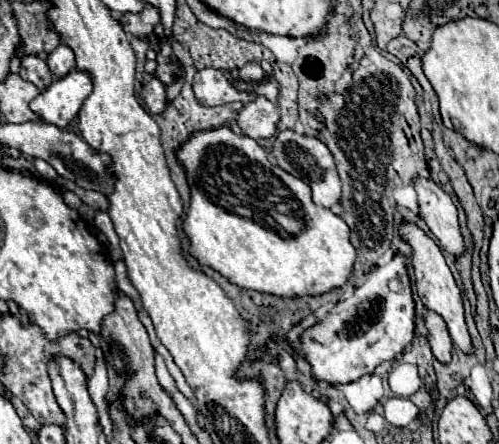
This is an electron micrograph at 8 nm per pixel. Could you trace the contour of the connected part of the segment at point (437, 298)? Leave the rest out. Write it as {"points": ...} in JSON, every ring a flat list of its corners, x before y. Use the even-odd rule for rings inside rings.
{"points":[[403,223,399,231,401,231,403,239,407,239,409,245,413,247,413,259,411,259,411,263,413,263,413,269,415,269,417,293,419,293,423,305,443,317,443,321,447,323,449,333,451,333,451,337,453,337,453,345,455,345,457,349,461,349,463,353,473,353,475,347,473,347,473,343,471,343,471,335,469,335,467,325,465,325,465,307,463,307,461,289,459,289,459,285,455,283,453,273,451,273,451,269,447,267,441,249,437,247,437,243,435,243,431,237,427,237,427,235,425,235,417,225,413,225,413,223]]}

